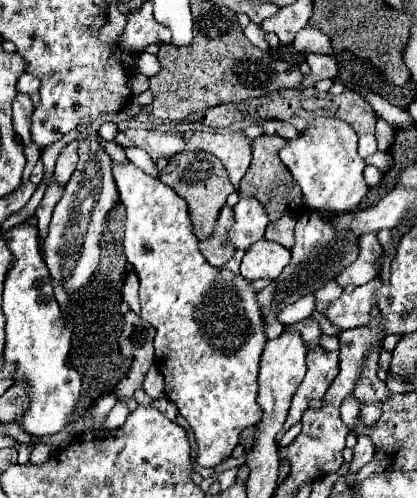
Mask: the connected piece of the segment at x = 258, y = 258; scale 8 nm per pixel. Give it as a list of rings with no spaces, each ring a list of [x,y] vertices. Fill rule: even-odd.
[[[266,238],[254,242],[240,264],[240,274],[246,280],[258,280],[258,278],[270,278],[276,280],[282,270],[290,262],[290,250],[284,248],[278,242],[270,242]]]

